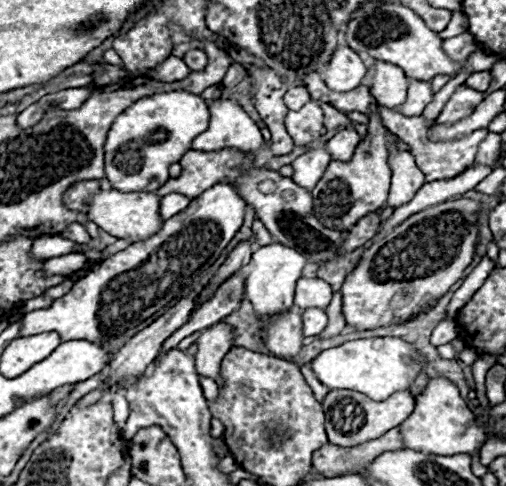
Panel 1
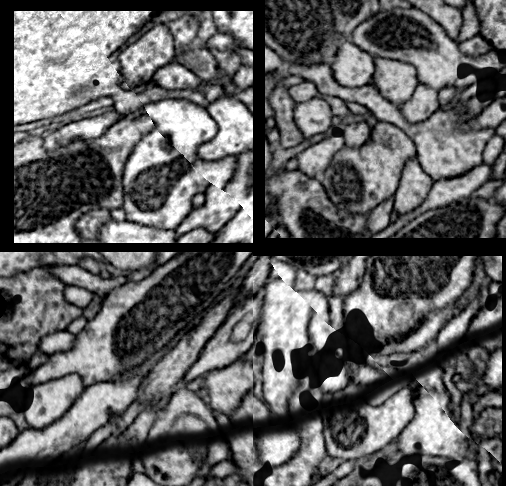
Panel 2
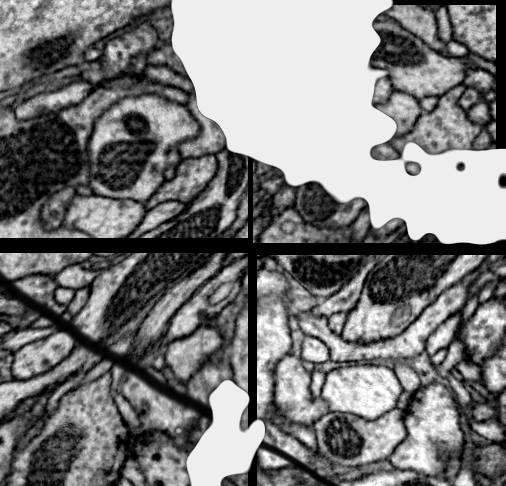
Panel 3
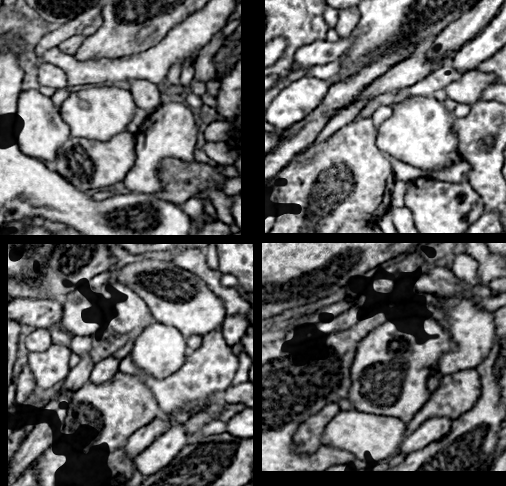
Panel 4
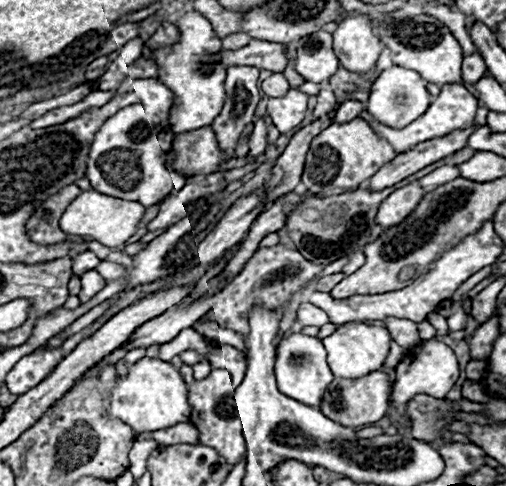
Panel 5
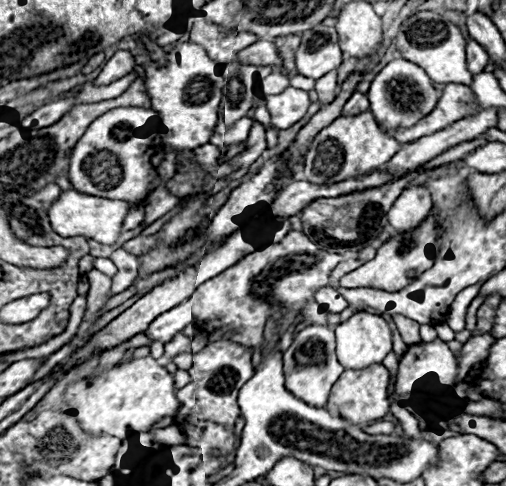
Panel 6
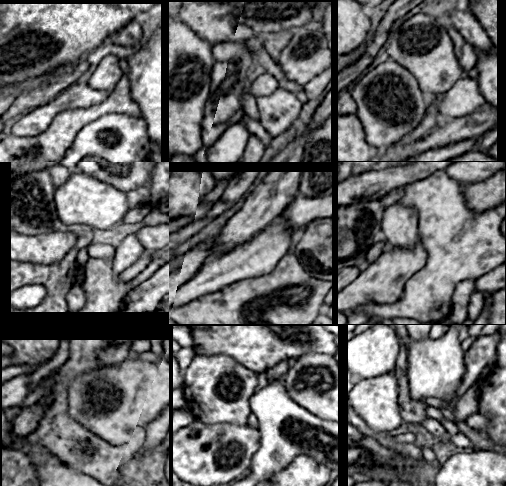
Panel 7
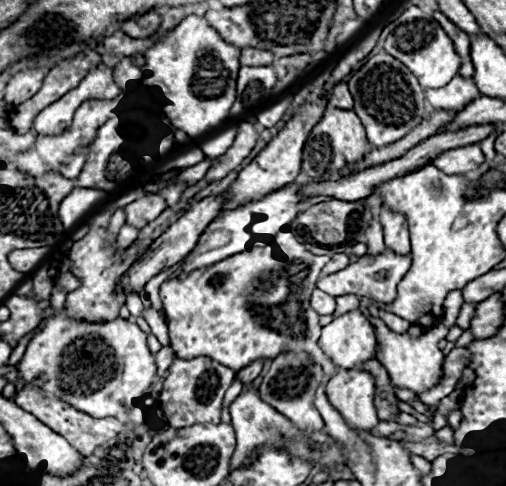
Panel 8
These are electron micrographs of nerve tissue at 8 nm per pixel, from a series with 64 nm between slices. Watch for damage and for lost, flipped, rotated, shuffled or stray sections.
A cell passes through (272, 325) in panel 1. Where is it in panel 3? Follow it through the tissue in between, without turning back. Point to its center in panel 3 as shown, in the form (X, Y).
(293, 397)

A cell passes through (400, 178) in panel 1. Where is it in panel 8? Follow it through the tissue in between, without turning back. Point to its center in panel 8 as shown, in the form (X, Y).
(396, 231)

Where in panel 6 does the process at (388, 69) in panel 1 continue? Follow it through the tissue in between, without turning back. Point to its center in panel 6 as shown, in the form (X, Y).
(360, 30)

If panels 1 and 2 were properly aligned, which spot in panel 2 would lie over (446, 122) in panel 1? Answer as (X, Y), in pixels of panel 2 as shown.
(454, 125)

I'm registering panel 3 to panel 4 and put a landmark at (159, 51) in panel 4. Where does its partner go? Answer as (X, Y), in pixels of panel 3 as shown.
(412, 328)

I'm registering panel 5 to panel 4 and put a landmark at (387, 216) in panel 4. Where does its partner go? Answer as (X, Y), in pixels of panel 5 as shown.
(128, 481)

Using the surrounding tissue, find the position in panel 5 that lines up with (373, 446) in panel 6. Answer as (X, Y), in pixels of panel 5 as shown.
(370, 448)

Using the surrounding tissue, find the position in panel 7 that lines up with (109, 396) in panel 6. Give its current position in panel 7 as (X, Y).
(120, 404)

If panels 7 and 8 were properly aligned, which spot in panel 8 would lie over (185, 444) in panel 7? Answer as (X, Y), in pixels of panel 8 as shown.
(158, 452)

